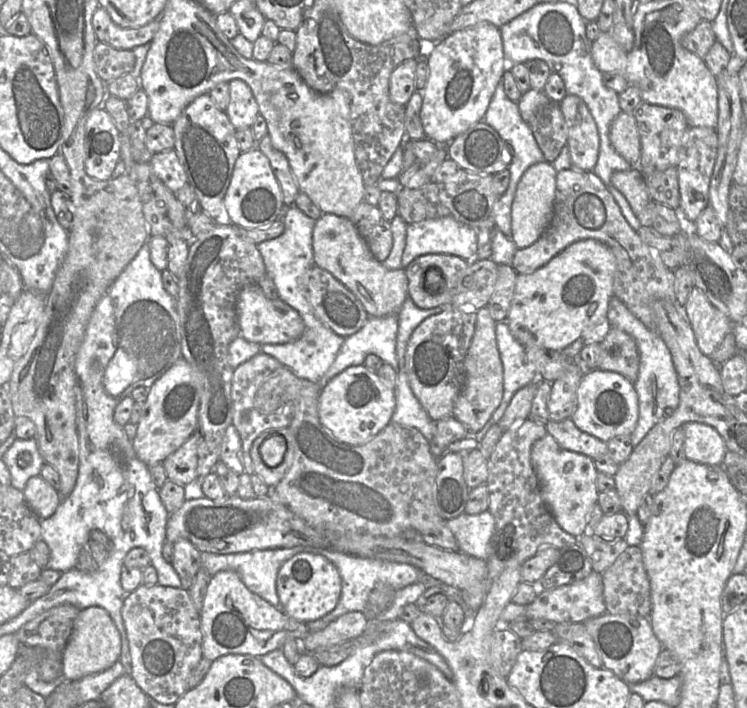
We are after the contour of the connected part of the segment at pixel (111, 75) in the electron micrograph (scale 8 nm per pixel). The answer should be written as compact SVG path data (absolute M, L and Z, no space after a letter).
M98 41L94 48L94 62L97 75L104 83L108 83L131 73L135 65L135 56L133 50L116 49Z

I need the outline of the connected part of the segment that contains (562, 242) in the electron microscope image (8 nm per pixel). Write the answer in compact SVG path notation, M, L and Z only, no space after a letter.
M575 168L561 170L557 173L556 197L552 219L539 237L529 247L517 249L512 267L518 274L529 274L546 265L553 257L562 252L574 242L595 239L606 244L616 258L616 270L613 279L613 293L621 300L629 311L647 328L657 332L656 323L651 310L651 302L655 299L676 300L674 270L667 268L655 250L645 244L624 217L620 206L607 189L604 182L593 171L581 171Z

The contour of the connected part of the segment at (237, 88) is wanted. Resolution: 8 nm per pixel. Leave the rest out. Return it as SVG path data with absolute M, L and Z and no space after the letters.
M242 80L229 83L229 103L226 114L235 129L252 128L259 115L258 104L250 87Z

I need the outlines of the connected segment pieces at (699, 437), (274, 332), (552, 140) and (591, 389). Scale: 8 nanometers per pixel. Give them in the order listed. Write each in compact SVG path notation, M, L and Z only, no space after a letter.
M688 422L680 428L685 433L686 459L706 465L723 465L727 449L716 429L699 422Z
M257 283L244 286L237 296L236 314L240 335L249 342L283 344L298 339L304 331L300 314L279 298L268 299Z
M550 101L538 107L528 124L547 162L554 162L567 144L567 125L560 102Z
M600 369L586 371L577 388L577 407L571 419L583 432L608 442L615 436L631 435L639 414L634 383L623 375Z

